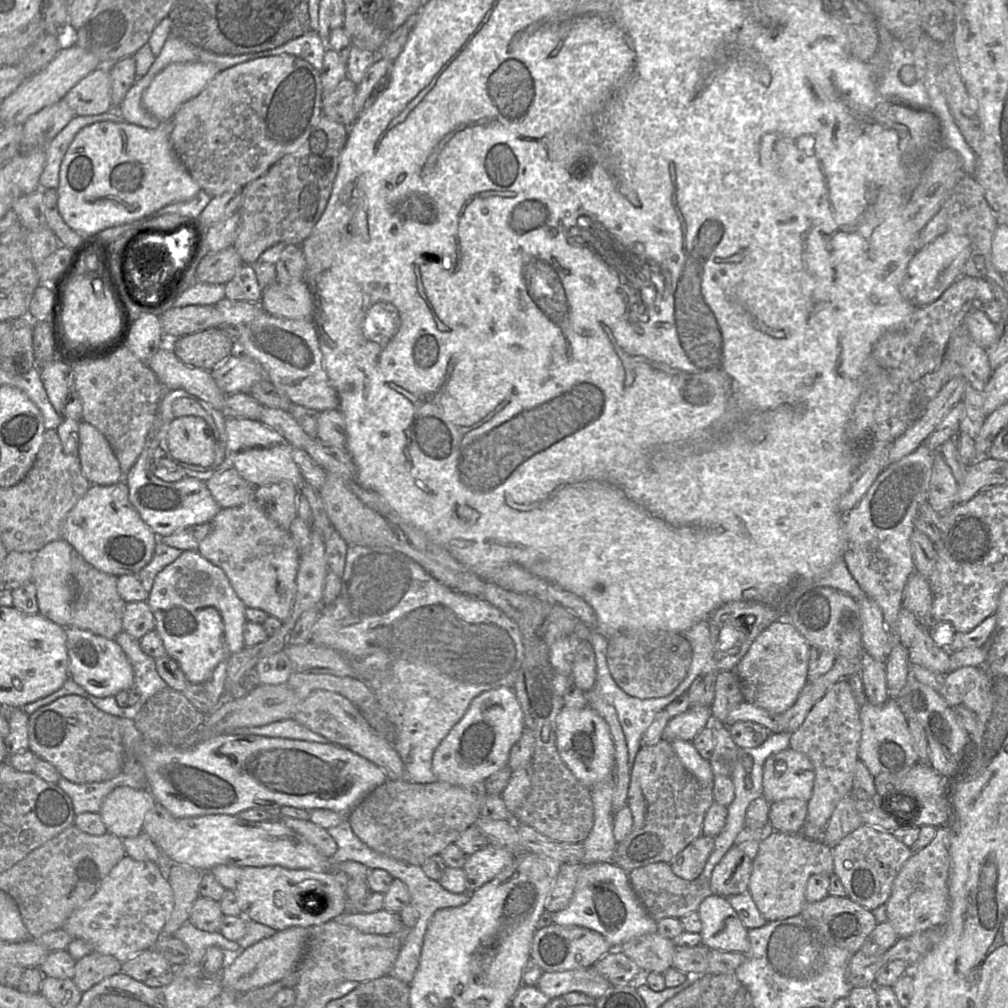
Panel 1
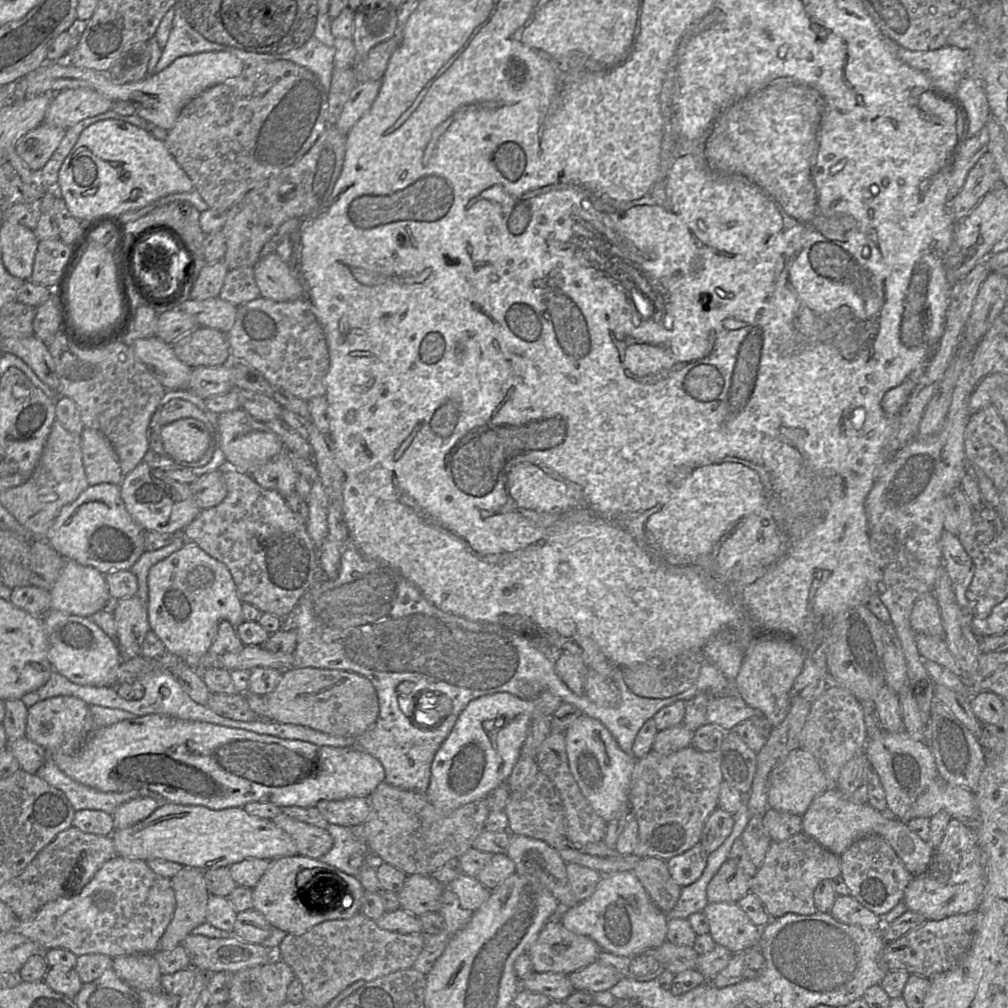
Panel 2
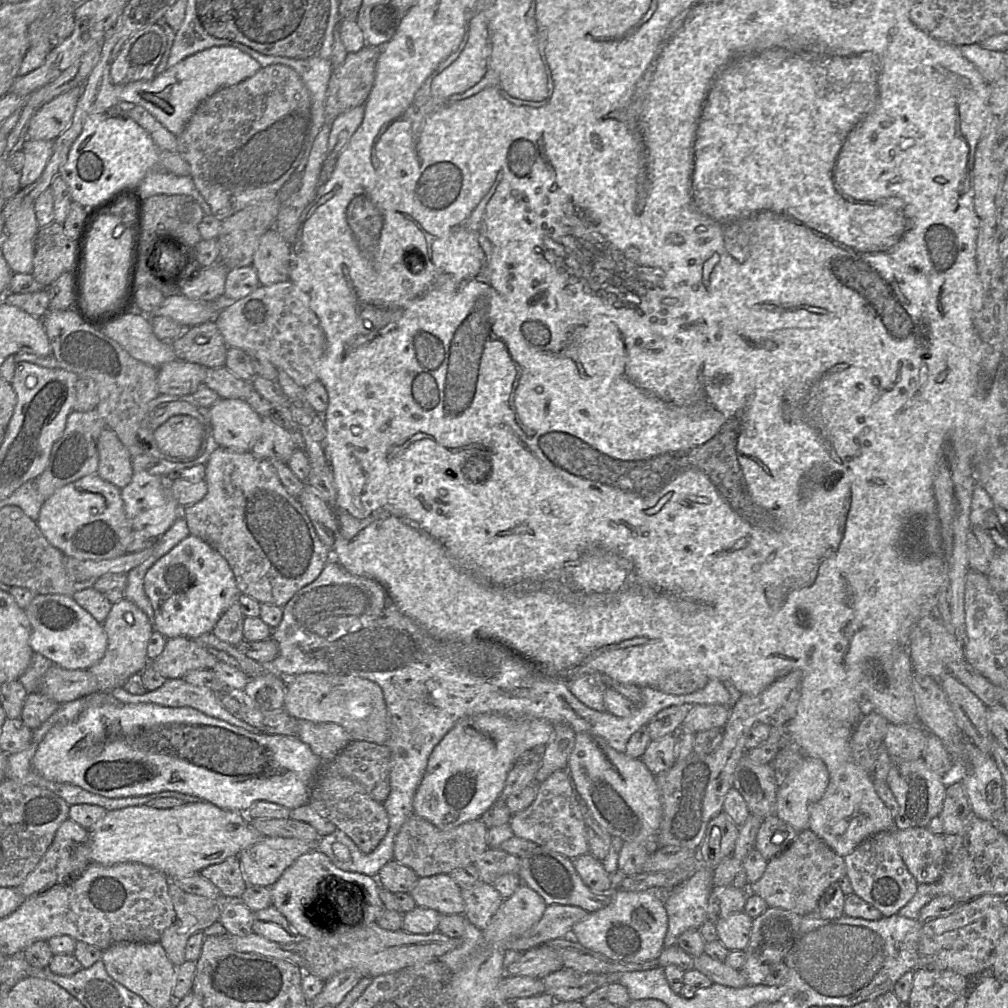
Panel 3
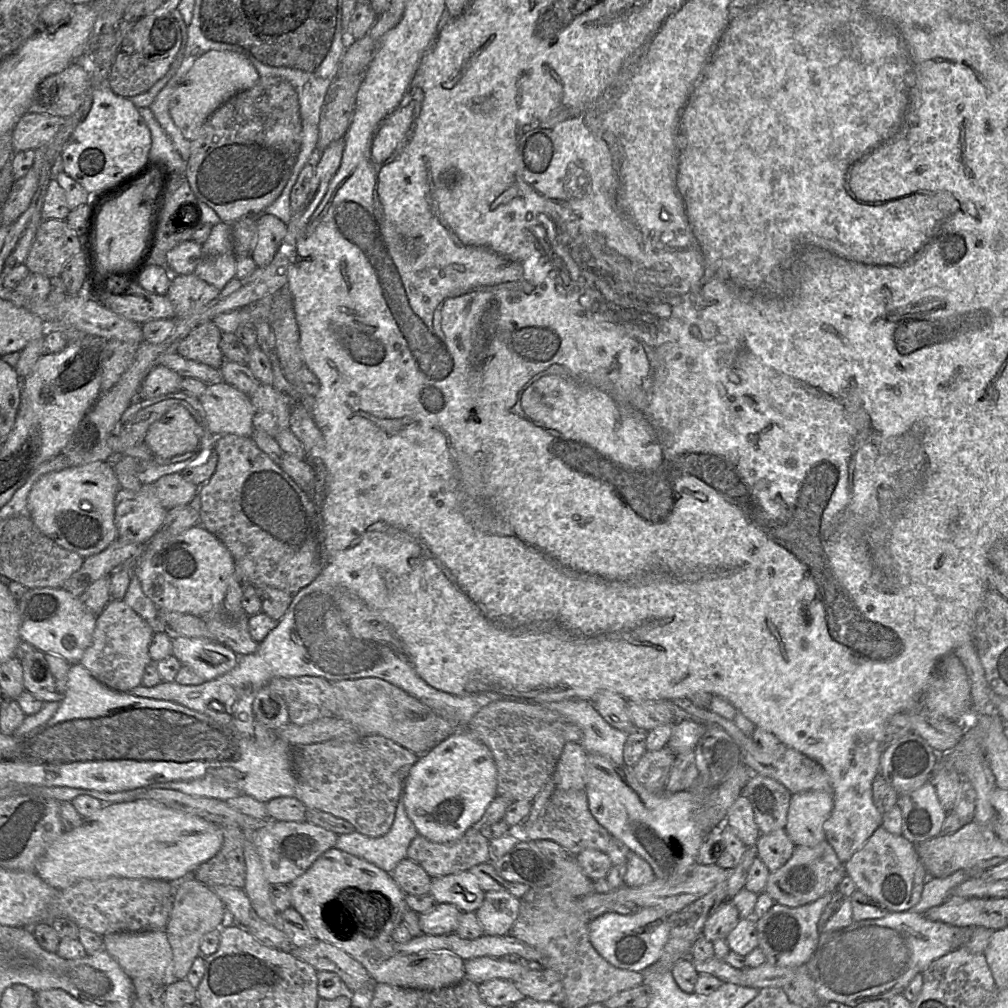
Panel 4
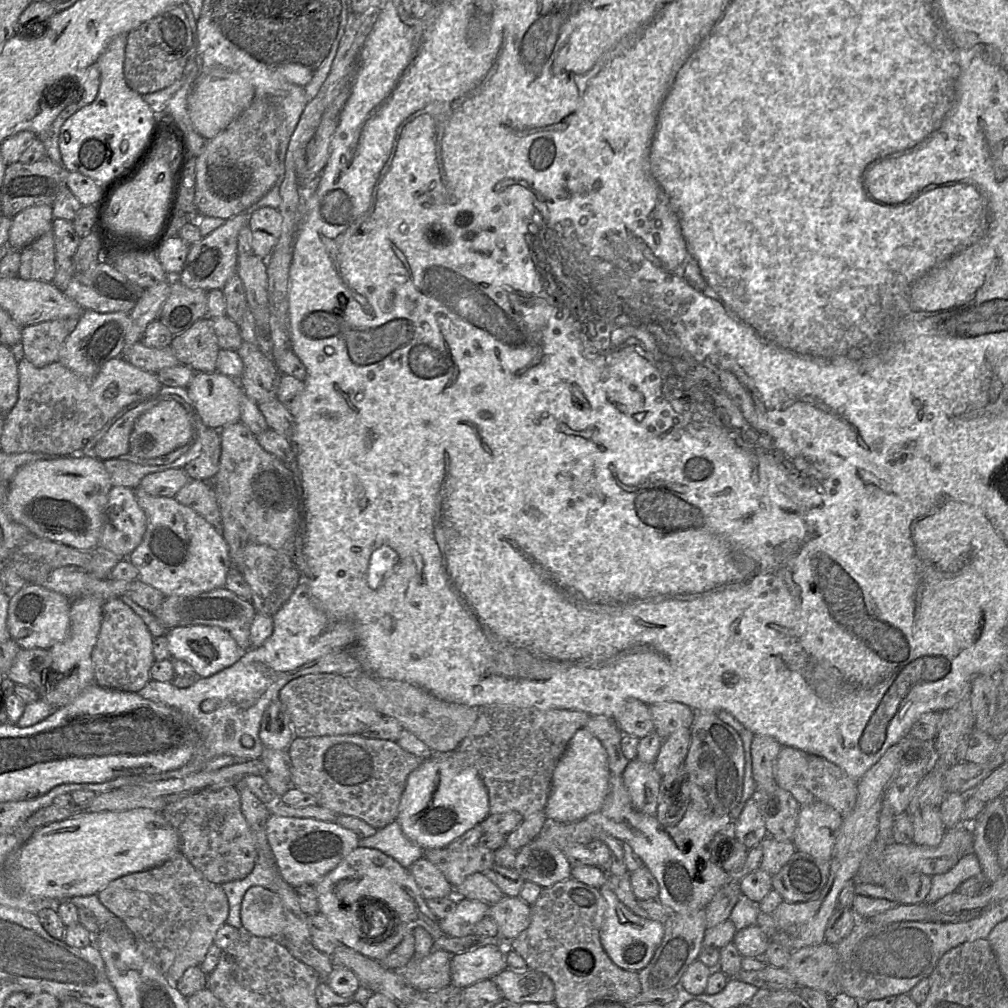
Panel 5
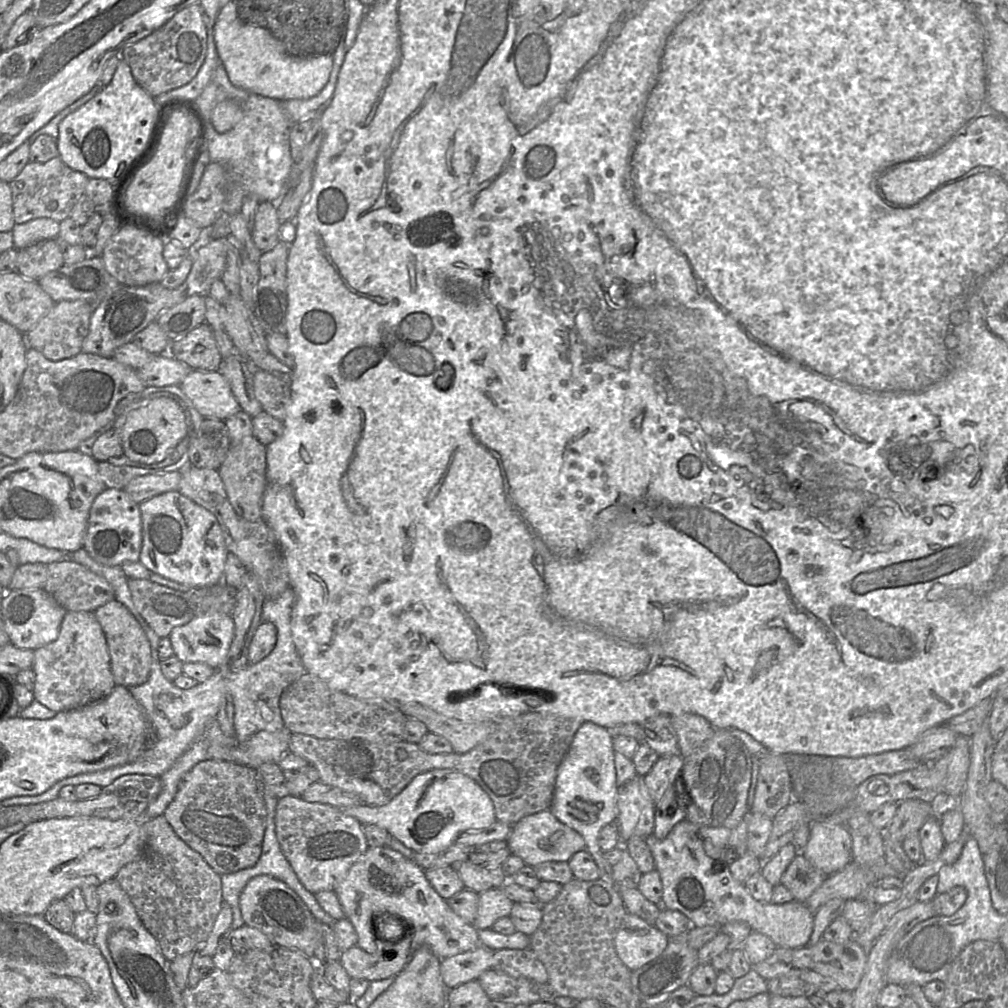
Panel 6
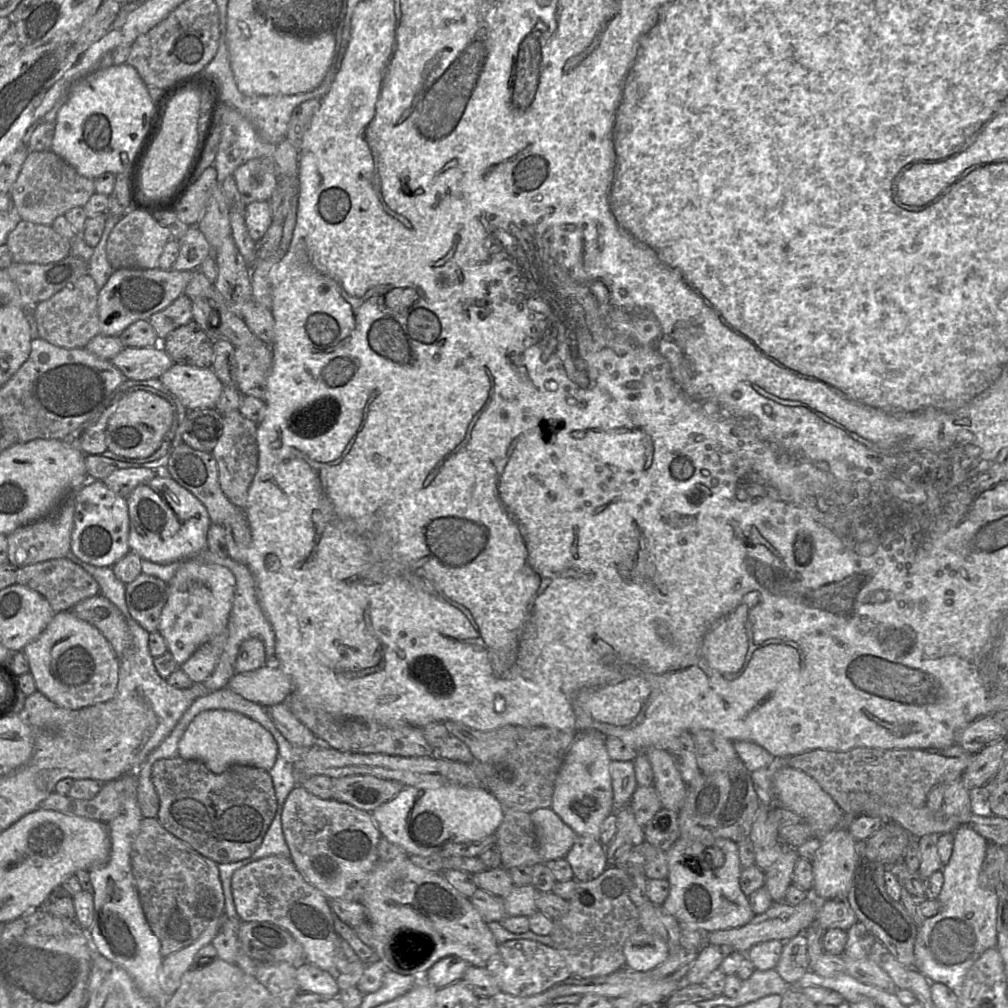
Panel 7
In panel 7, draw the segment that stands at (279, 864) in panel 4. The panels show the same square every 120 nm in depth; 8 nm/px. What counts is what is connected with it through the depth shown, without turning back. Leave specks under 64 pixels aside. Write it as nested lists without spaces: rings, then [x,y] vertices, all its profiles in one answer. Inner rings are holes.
[[[297,785],[286,798],[281,820],[291,859],[307,881],[329,899],[360,901],[370,873],[380,860],[378,843],[382,834],[371,812],[319,798]]]

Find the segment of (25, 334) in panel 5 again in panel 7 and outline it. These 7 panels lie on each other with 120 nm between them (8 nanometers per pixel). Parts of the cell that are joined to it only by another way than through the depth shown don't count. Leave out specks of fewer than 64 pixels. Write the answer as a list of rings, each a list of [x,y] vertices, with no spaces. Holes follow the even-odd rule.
[[[86,274],[37,304],[34,307],[34,317],[39,337],[62,348],[84,348],[94,336],[100,334],[99,292],[94,279]]]

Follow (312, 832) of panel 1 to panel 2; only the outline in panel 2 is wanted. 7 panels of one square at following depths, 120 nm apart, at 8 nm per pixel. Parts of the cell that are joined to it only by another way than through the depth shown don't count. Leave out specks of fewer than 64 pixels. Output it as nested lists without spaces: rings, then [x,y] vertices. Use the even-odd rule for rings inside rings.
[[[283,813],[271,821],[290,835],[295,841],[300,855],[319,859],[333,846],[333,839],[327,829],[298,821]]]

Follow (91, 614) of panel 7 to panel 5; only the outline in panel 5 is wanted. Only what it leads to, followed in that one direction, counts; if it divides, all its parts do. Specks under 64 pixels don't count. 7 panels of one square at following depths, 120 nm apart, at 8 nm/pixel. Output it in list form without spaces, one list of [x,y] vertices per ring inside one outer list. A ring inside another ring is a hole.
[[[121,598],[104,602],[99,636],[92,651],[95,683],[125,692],[139,692],[150,681],[150,669],[156,661],[153,636],[144,621]]]

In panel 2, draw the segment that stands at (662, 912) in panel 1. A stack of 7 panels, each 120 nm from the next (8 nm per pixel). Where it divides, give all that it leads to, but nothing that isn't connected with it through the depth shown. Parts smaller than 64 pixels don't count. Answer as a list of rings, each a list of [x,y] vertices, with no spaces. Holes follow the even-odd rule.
[[[655,857],[641,859],[632,872],[662,912],[674,908],[682,887],[671,877],[665,860]]]

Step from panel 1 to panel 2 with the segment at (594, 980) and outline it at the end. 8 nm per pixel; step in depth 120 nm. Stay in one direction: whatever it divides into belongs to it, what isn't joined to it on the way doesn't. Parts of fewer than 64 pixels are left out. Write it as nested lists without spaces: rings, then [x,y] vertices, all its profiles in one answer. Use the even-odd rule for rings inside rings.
[[[533,972],[526,979],[519,980],[519,988],[543,994],[552,1001],[564,1001],[575,991],[568,975],[549,972]]]

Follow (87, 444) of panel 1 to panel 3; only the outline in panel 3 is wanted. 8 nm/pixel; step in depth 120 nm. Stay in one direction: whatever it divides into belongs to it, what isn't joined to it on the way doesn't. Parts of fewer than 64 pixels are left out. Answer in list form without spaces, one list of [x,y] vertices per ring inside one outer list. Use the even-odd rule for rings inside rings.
[[[105,428],[97,442],[99,463],[97,474],[119,489],[126,487],[132,480],[132,456],[121,443],[115,432]]]

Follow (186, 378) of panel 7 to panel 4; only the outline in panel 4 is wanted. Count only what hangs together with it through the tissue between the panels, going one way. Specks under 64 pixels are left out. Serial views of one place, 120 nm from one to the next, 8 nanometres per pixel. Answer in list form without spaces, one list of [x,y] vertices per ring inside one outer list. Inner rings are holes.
[[[223,381],[207,385],[199,402],[214,437],[225,434],[251,437],[254,409],[248,395]]]

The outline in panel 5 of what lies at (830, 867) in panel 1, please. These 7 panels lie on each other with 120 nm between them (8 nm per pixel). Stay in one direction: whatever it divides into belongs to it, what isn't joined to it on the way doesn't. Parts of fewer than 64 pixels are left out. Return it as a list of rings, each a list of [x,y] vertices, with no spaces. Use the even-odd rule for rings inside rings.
[[[796,851],[780,871],[771,877],[772,888],[786,902],[806,902],[817,896],[830,875],[830,861]]]

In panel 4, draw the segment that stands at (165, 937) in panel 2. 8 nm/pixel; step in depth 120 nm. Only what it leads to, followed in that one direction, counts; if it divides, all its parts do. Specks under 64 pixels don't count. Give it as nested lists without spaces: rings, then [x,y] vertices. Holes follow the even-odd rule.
[[[192,876],[177,882],[175,897],[165,933],[172,950],[172,975],[185,979],[194,960],[200,956],[200,942],[203,935],[219,929],[224,918],[225,905],[213,889]]]

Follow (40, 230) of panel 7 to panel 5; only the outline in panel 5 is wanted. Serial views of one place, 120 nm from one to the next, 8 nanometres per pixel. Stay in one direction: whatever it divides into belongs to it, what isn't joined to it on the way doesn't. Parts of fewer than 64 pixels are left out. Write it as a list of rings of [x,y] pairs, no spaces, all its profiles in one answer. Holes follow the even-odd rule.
[[[53,229],[21,250],[18,276],[23,280],[52,282],[56,273]]]

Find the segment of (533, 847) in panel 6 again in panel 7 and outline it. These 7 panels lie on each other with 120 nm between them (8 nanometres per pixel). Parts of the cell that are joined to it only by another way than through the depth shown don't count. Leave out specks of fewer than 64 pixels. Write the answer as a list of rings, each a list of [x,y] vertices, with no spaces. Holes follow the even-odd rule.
[[[549,808],[530,812],[543,863],[565,858],[578,835]]]

